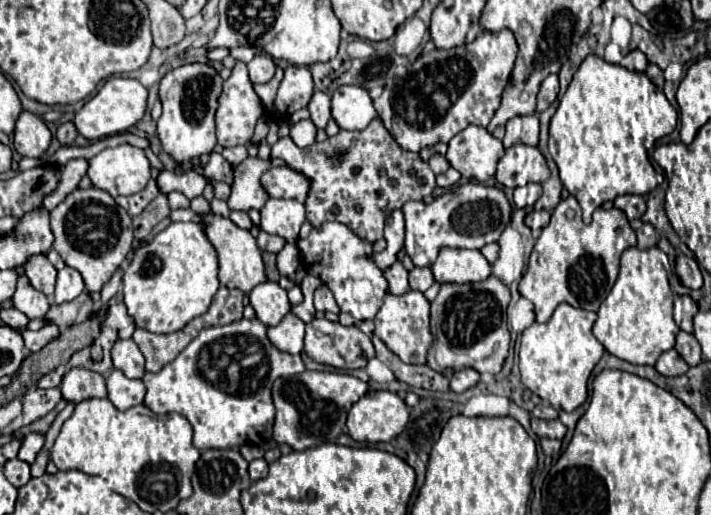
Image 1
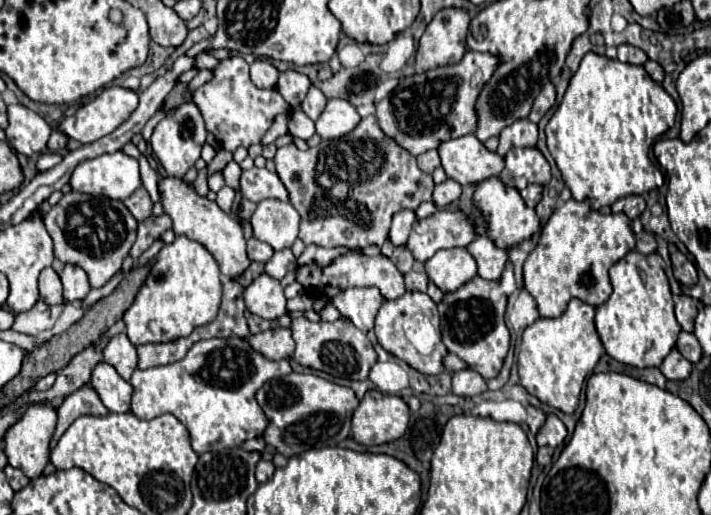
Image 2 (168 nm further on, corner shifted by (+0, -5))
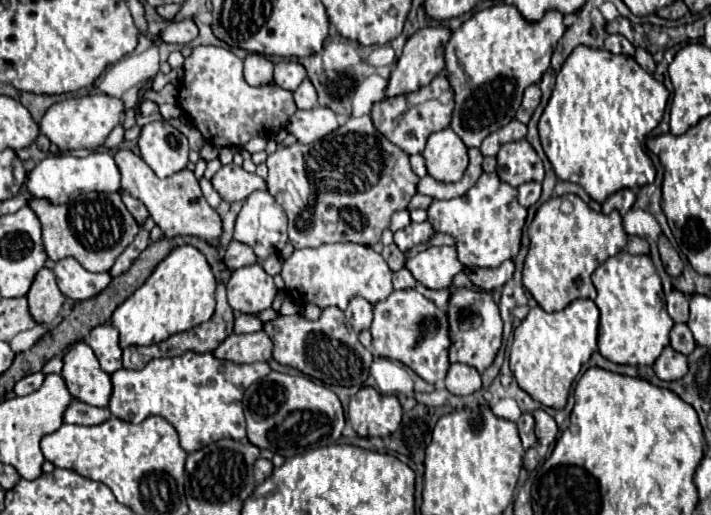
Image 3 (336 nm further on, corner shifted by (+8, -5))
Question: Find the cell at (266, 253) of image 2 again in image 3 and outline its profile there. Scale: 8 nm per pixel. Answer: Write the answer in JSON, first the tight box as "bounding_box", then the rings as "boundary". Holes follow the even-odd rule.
{"bounding_box":[222,240,258,270],"boundary":[[[232,240],[228,244],[228,248],[226,248],[226,254],[224,254],[222,262],[224,262],[224,266],[228,270],[236,270],[240,266],[250,266],[250,264],[254,264],[258,260],[256,260],[256,254],[252,254],[250,246],[244,246],[242,242]]]}

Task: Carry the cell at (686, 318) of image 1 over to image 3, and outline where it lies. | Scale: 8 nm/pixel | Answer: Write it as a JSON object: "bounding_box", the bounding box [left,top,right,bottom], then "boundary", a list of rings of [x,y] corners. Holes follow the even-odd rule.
{"bounding_box":[666,289,688,323],"boundary":[[[674,289],[666,296],[666,309],[675,323],[688,321],[688,299],[680,290]]]}

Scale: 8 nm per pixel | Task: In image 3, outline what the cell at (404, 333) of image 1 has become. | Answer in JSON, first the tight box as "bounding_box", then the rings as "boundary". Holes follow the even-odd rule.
{"bounding_box":[372,288,450,384],"boundary":[[[414,288],[394,290],[386,300],[374,306],[372,338],[374,338],[374,346],[372,346],[374,356],[398,360],[410,366],[428,384],[436,384],[436,382],[440,384],[446,378],[450,368],[448,316],[432,300],[428,300]]]}

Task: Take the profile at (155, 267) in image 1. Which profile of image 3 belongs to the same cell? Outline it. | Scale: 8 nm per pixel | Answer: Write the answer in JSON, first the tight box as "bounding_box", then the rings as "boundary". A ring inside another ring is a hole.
{"bounding_box":[112,246,216,348],"boundary":[[[194,246],[174,248],[152,272],[152,276],[112,314],[112,326],[120,332],[120,348],[152,346],[172,334],[190,330],[214,314],[216,280],[204,254]]]}

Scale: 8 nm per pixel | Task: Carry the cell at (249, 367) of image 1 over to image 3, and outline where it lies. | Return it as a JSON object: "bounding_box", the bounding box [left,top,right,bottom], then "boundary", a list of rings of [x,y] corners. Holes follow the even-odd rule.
{"bounding_box":[108,352,270,454],"boundary":[[[186,352],[178,358],[160,358],[140,370],[116,370],[112,378],[112,398],[108,410],[130,424],[140,424],[148,416],[166,418],[180,436],[180,446],[190,454],[222,438],[246,438],[242,394],[258,378],[270,374],[266,362],[234,364],[214,358],[212,352]]]}

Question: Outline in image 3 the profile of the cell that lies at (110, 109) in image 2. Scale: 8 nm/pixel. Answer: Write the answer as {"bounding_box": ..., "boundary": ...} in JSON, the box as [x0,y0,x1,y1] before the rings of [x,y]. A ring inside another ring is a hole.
{"bounding_box":[40,94,124,150],"boundary":[[[88,94],[82,98],[66,98],[62,102],[52,104],[40,120],[40,132],[50,138],[60,150],[98,150],[104,140],[112,132],[112,128],[120,122],[124,112],[124,102],[120,98],[108,94]]]}

